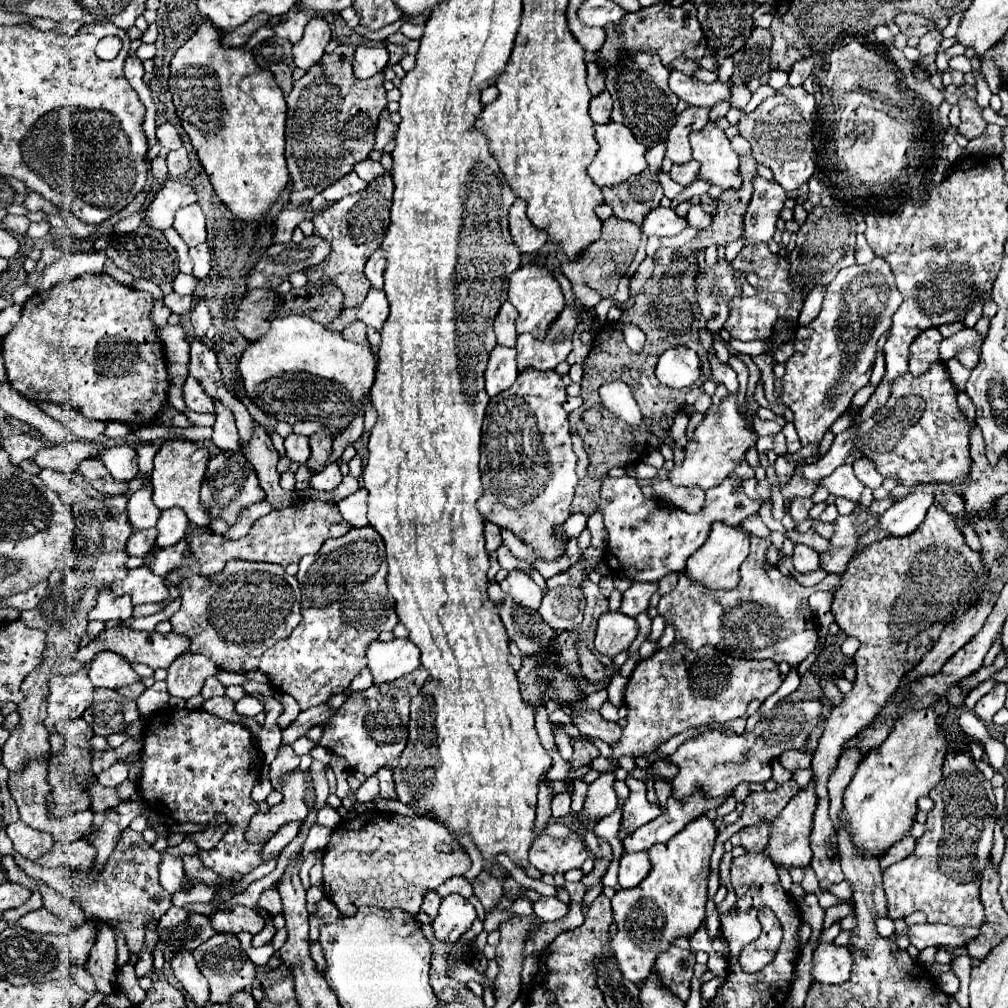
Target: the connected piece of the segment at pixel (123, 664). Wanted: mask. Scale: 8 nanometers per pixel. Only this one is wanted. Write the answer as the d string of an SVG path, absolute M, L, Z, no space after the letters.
M113 652L95 654L85 668L93 686L105 686L115 690L139 680L131 664L123 656L117 656Z

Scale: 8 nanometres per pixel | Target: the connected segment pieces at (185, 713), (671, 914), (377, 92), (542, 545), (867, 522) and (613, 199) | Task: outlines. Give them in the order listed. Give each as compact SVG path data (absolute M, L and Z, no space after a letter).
M167 708L159 714L151 716L145 722L143 730L143 776L139 780L139 790L145 800L145 804L171 818L177 824L183 822L195 822L201 824L201 820L211 820L215 814L223 814L227 818L229 830L219 840L217 848L213 850L199 850L197 856L201 858L203 866L219 874L223 880L233 882L235 874L249 874L253 868L257 868L261 860L261 848L263 844L249 844L245 840L245 828L249 826L249 820L257 812L257 802L251 798L253 786L259 782L259 770L263 766L260 752L253 746L252 735L241 724L221 720L219 716L213 716L205 710L179 710L179 708Z
M705 814L689 822L675 838L665 844L653 844L647 850L651 870L647 878L635 888L619 890L613 898L613 918L619 930L613 938L615 958L625 980L641 984L655 964L657 954L671 946L673 938L691 936L705 920L707 902L707 878L709 878L709 856L717 830L713 820Z
M339 44L331 54L323 54L321 62L317 66L311 66L305 76L297 82L293 82L293 90L285 96L287 100L287 146L285 146L285 158L287 168L293 178L293 194L291 194L291 206L299 206L307 200L311 200L315 194L331 186L335 180L349 174L357 162L365 160L369 152L375 146L375 130L381 112L387 108L387 96L385 96L385 76L383 72L375 74L373 78L359 80L353 76L351 62L353 62L355 46L351 44Z
M525 368L525 372L519 374L517 382L509 388L509 390L503 390L499 392L495 398L489 400L489 406L487 406L487 414L485 414L485 422L483 422L483 438L481 438L481 466L483 466L483 496L477 500L477 510L481 512L481 516L505 530L511 530L515 532L521 540L525 540L529 546L533 546L537 550L537 554L543 558L543 560L555 560L559 558L563 552L565 552L565 536L553 536L553 526L563 522L571 512L569 512L569 504L573 500L573 494L575 494L575 486L579 482L579 476L577 476L577 454L573 452L573 446L571 446L571 432L569 432L569 422L567 422L567 412L563 410L563 400L567 396L565 392L565 382L561 378L561 374L557 374L555 370L549 370L549 372L537 372L535 368Z
M869 506L857 508L855 512L851 512L847 516L839 516L835 534L831 538L831 546L833 548L823 552L823 554L819 554L821 568L827 570L827 572L843 574L847 562L851 560L851 556L855 552L855 548L859 546L861 538L865 536L865 532L859 534L859 530L863 530L863 528L871 530L877 524L877 520L879 518L875 514L871 514Z
M647 166L641 176L631 176L625 184L617 184L617 188L601 188L603 202L613 208L613 214L621 220L631 220L641 226L647 212L659 206L663 198L663 188L657 180L657 170Z

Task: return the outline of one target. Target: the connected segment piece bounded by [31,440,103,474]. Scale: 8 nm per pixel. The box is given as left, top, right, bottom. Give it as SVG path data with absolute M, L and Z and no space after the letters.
M75 440L75 442L63 444L63 446L45 446L31 460L39 468L51 468L51 470L59 470L63 474L73 474L83 460L93 458L101 450L103 450L103 446L97 442Z

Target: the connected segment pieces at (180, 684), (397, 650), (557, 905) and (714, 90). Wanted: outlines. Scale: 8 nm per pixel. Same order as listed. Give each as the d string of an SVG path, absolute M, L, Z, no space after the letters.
M185 652L169 666L167 672L169 696L189 700L191 696L197 696L201 692L203 682L209 676L217 674L217 666L201 654Z
M409 638L373 642L367 648L367 666L375 684L387 684L419 668L419 648Z
M541 896L537 902L533 902L533 910L535 910L535 916L541 918L543 922L553 922L563 918L569 912L569 906L563 904L559 898Z
M679 70L671 72L669 78L669 88L681 98L685 100L689 106L705 106L705 108L713 108L717 102L725 100L729 96L729 88L725 84L721 84L719 80L713 84L701 82L693 76L687 76Z

